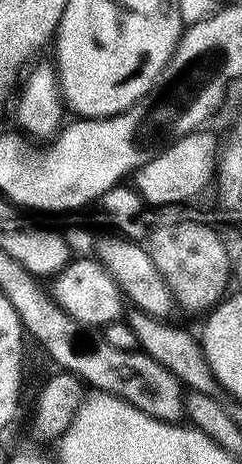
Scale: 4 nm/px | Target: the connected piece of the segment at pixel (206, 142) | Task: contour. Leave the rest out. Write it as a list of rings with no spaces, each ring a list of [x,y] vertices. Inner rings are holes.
[[[194,131],[171,143],[155,159],[143,163],[135,174],[137,186],[135,192],[146,206],[177,205],[180,201],[189,201],[197,197],[205,188],[210,188],[215,177],[219,156],[219,137],[206,131]]]

